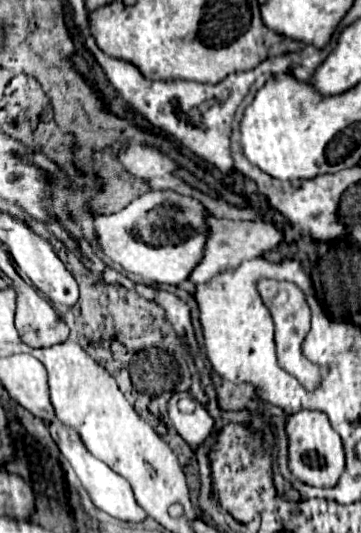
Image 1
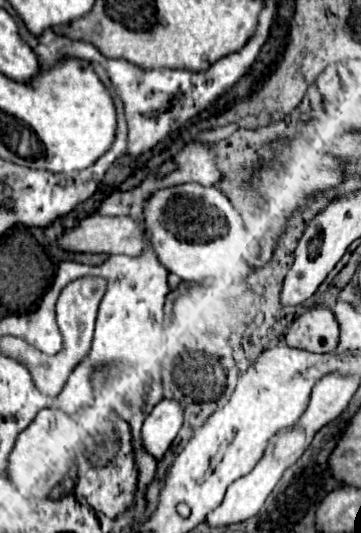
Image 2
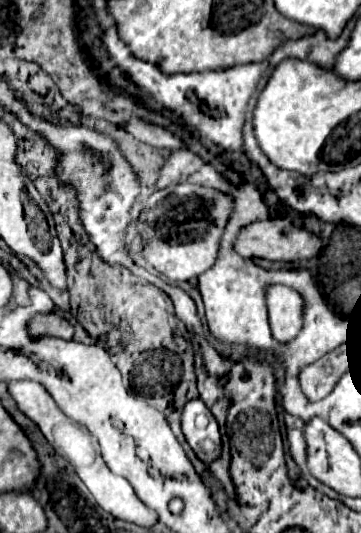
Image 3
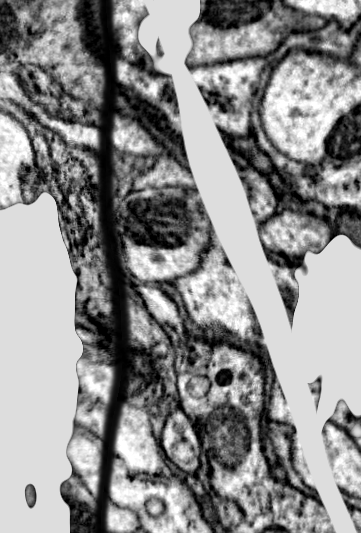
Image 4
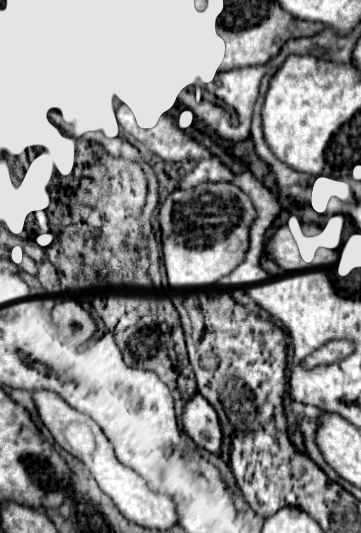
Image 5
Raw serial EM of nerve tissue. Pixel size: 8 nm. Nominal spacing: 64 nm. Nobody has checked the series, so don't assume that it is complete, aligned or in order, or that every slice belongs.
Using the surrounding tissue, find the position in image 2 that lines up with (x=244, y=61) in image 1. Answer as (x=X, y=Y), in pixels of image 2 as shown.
(x=117, y=48)

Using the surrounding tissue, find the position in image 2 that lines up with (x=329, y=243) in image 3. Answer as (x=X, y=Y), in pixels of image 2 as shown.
(x=34, y=239)

